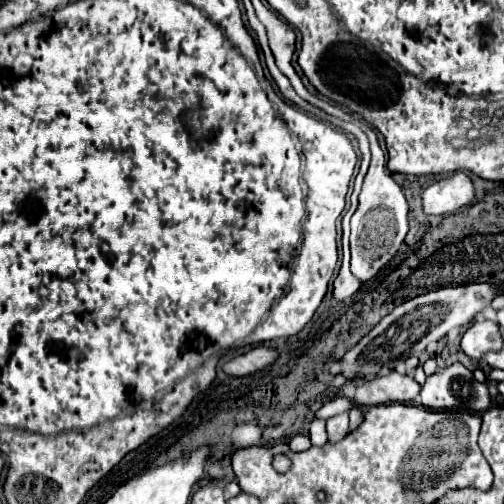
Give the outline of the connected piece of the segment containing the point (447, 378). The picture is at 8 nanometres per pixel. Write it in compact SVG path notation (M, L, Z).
M454 362L452 366L426 376L418 398L420 404L430 410L460 408L470 412L484 412L492 406L488 386L478 382L472 372L460 362Z

